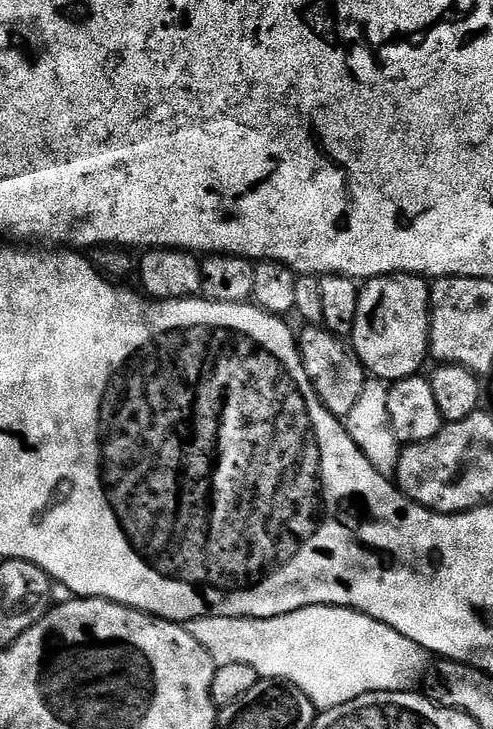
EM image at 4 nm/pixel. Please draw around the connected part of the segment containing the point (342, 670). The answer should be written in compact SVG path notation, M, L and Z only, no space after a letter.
M315 604L278 618L265 620L231 620L225 616L204 616L201 620L189 620L186 624L190 638L194 638L210 654L217 666L241 664L250 666L257 677L278 680L298 686L312 700L318 710L335 710L346 702L371 692L407 692L417 687L416 683L426 676L424 659L426 653L410 638L398 634L390 626L369 616L354 611L353 608L331 608L325 604Z

